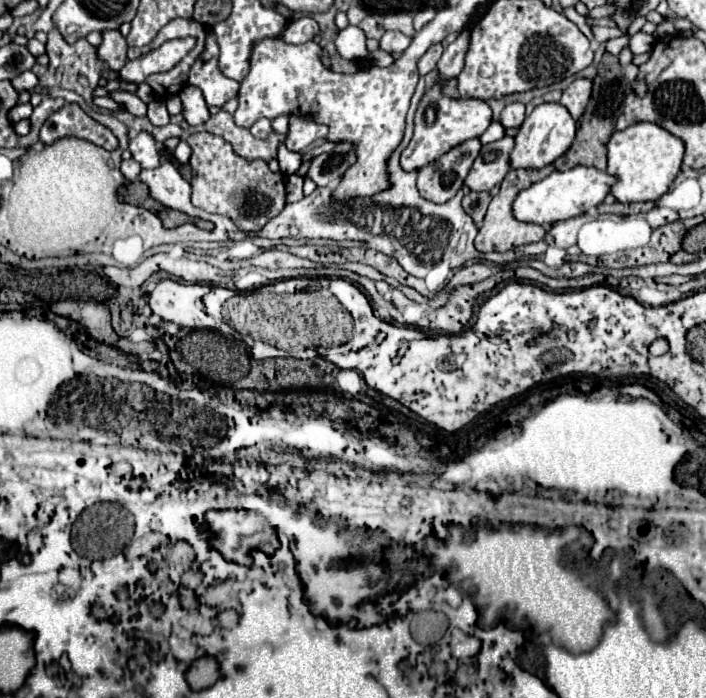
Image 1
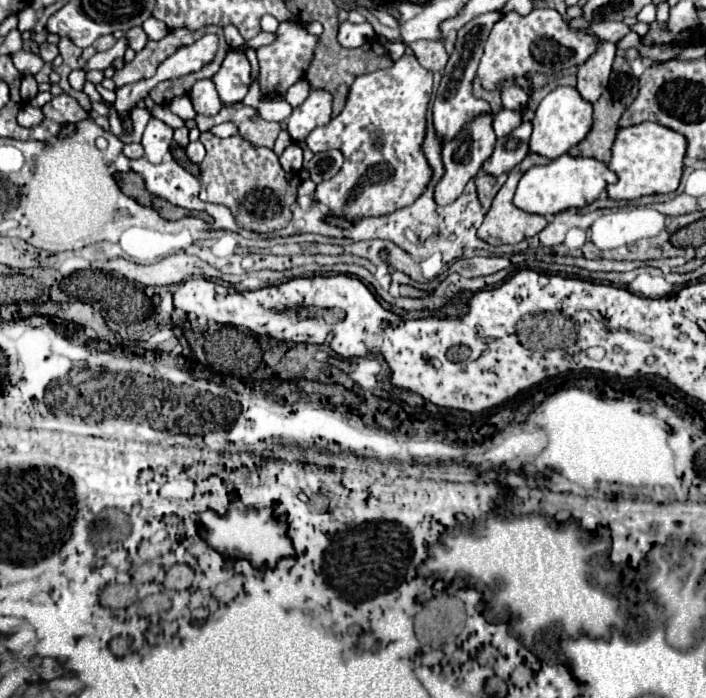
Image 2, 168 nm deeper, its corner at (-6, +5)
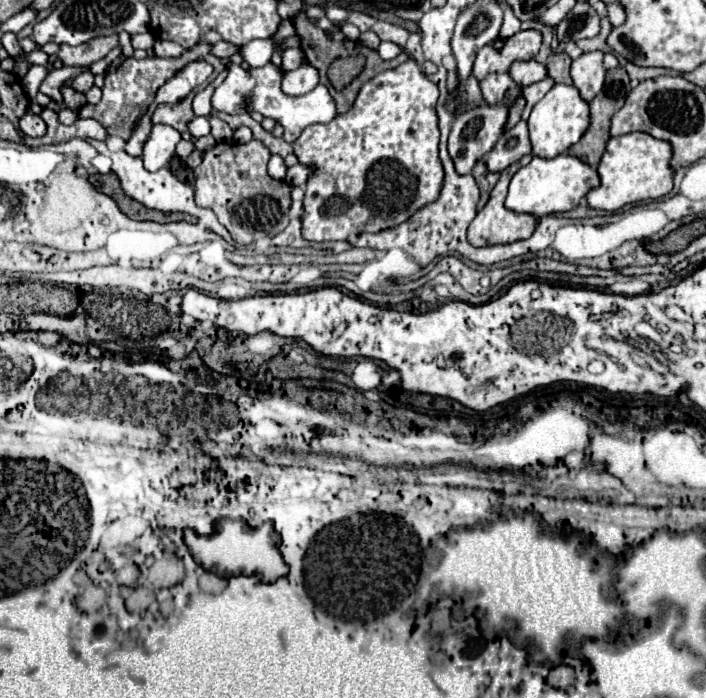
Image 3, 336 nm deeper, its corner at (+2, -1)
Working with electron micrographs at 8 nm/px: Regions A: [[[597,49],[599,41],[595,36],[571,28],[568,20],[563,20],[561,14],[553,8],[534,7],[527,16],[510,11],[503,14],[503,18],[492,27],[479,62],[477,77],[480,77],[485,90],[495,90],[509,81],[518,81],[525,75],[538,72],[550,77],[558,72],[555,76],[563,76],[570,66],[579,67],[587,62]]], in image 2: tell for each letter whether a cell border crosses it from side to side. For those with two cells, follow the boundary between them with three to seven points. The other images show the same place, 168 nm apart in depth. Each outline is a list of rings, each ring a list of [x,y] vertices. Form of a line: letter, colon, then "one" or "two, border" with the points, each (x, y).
A: one

